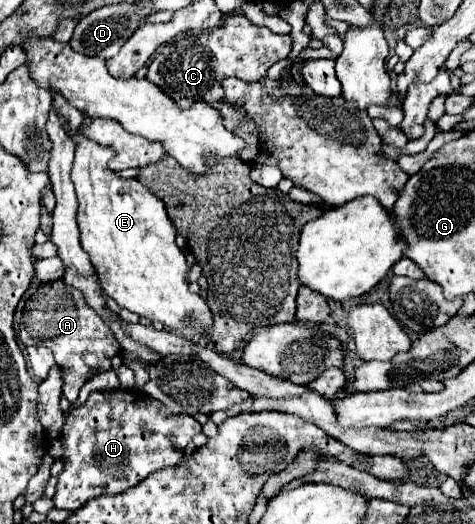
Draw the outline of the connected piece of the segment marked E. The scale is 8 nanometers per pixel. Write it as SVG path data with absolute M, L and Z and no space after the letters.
M80 134L74 138L78 146L72 182L78 198L80 244L90 256L100 286L118 306L138 316L158 320L172 330L186 328L192 340L200 340L214 324L212 314L206 300L200 294L192 294L188 288L188 260L174 242L176 230L166 214L164 202L148 192L136 178L124 180L106 168L108 160L114 156L112 148Z

